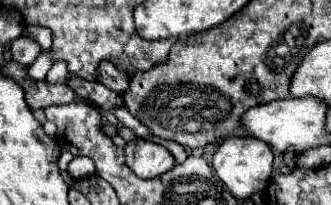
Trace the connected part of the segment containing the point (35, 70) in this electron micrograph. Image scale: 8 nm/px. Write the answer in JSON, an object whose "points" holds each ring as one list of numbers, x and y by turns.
{"points":[[50,49,44,51,44,53,40,53,38,59,28,67,28,73,30,73,32,79,44,79,46,77,46,73,50,71,50,67,54,65,54,61,50,61,50,53,52,53]]}

